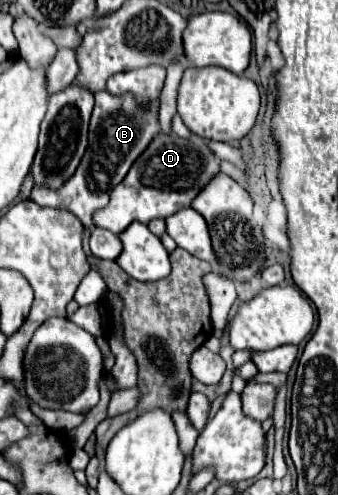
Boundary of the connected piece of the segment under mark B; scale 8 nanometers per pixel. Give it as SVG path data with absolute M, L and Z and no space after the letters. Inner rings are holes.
M101 91L99 95L95 95L95 109L89 127L89 147L79 163L79 169L59 191L33 187L31 199L43 207L67 209L87 229L95 229L95 211L103 209L109 203L111 189L125 179L129 167L147 149L147 143L153 139L155 133L159 133L157 115L143 115L143 111L135 111L135 103L131 103L131 99L119 101L113 95L107 95L107 91Z

